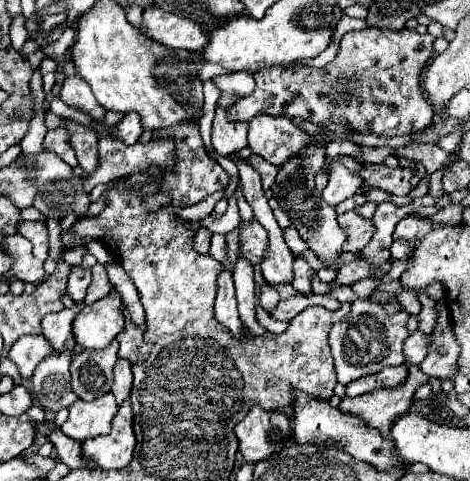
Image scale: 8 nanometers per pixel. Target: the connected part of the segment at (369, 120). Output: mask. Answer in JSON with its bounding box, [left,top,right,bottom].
[230,27,434,137]

